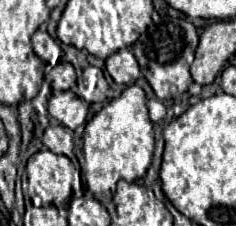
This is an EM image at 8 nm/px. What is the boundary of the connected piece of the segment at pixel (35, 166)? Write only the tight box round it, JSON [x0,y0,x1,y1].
[23,150,83,210]

